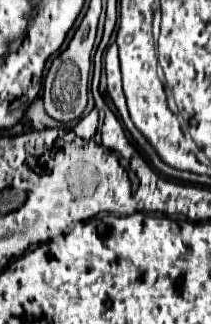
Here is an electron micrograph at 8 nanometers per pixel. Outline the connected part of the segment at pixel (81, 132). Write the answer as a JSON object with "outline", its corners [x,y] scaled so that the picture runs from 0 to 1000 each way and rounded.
{"outline":[[[417,352],[408,364],[370,373],[346,404],[398,432],[431,429],[460,407],[469,383],[469,352]]]}

